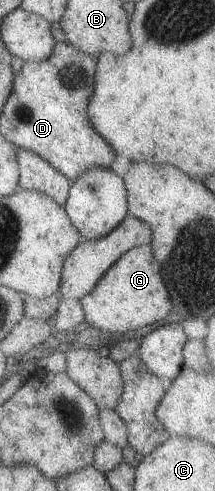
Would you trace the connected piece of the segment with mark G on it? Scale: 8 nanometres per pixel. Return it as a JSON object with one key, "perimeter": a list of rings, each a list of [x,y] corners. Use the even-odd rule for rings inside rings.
{"perimeter":[[[149,245],[125,251],[97,281],[93,290],[79,300],[84,322],[109,334],[123,334],[153,322],[159,322],[171,312],[169,293],[162,283],[160,266]]]}

